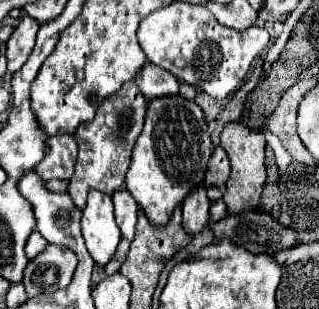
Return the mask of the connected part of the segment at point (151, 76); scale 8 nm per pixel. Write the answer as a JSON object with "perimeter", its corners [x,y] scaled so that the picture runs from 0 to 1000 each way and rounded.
{"perimeter":[[[455,204],[448,230],[423,249],[423,269],[448,294],[448,307],[461,307],[461,327],[561,301],[561,256],[473,204]]]}

